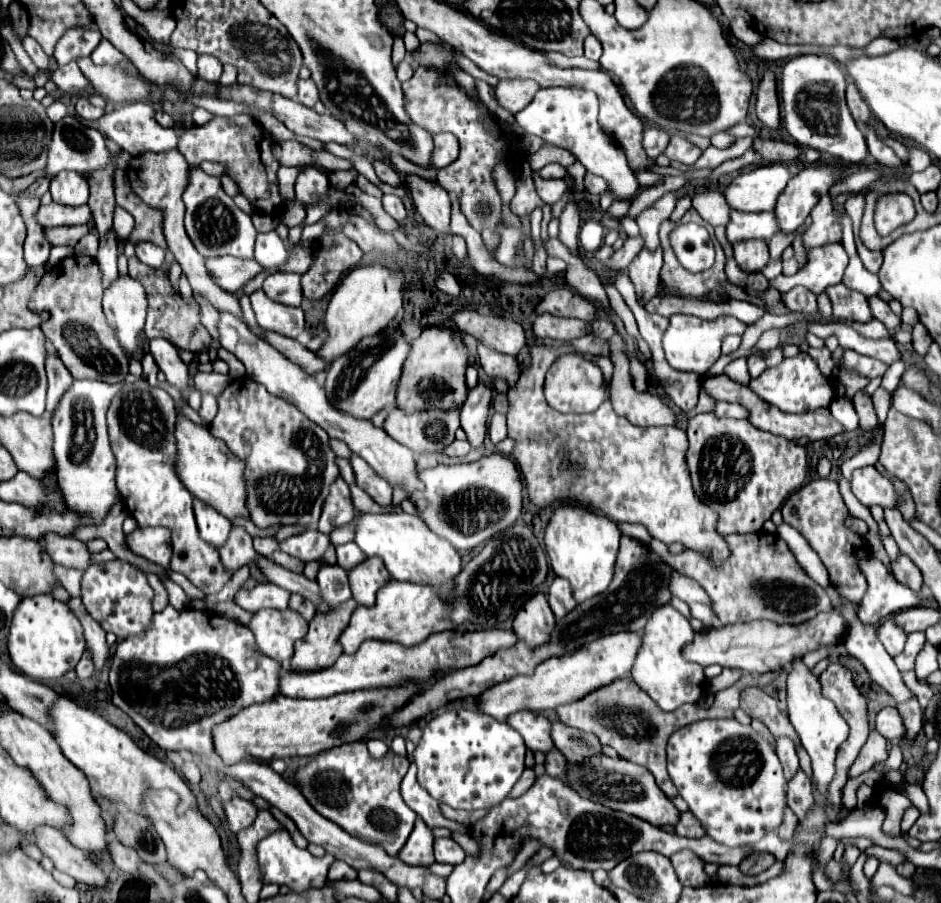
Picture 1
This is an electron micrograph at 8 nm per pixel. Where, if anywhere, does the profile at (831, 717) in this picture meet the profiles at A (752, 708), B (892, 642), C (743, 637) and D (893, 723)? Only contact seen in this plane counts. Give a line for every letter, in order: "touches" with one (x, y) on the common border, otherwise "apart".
A: touches (793, 727)
B: apart
C: touches (792, 660)
D: apart

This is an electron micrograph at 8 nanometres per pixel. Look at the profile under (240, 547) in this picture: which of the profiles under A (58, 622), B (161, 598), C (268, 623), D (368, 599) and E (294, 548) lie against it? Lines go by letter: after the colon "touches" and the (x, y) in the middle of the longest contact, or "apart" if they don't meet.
A: apart
B: apart
C: apart
D: apart
E: apart

